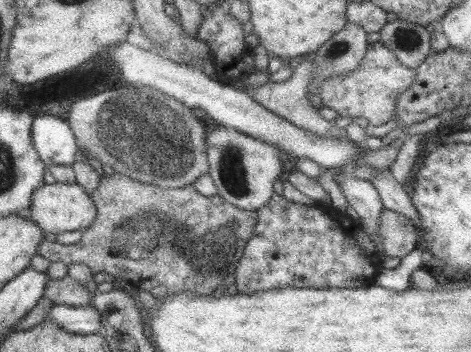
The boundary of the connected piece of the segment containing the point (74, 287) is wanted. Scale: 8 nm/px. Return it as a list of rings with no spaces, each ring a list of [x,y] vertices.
[[[67,274],[60,279],[52,280],[47,276],[47,284],[43,293],[53,304],[66,304],[70,307],[84,307],[90,304],[89,291]]]

